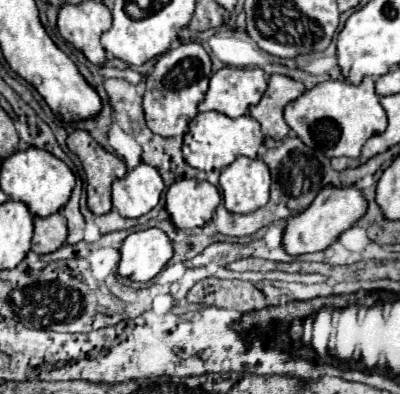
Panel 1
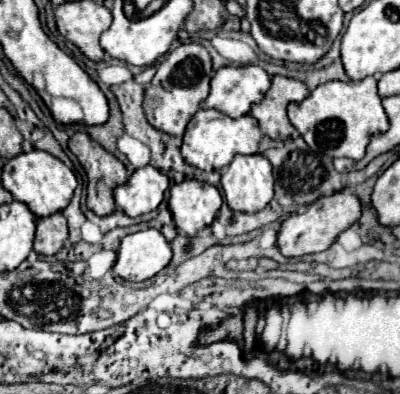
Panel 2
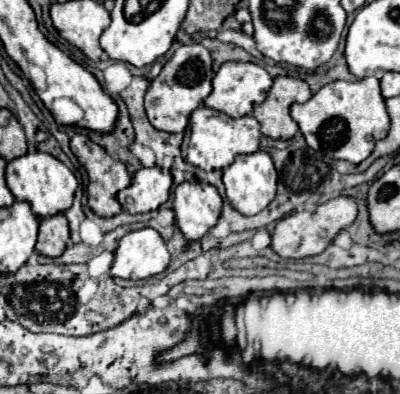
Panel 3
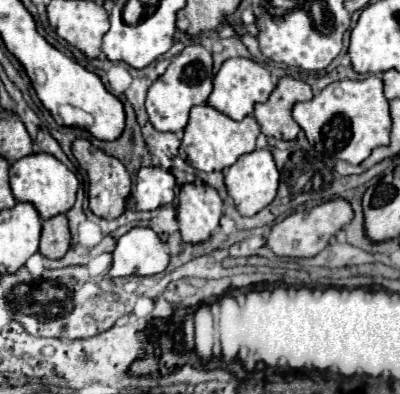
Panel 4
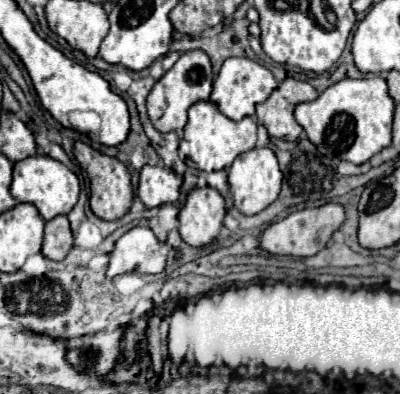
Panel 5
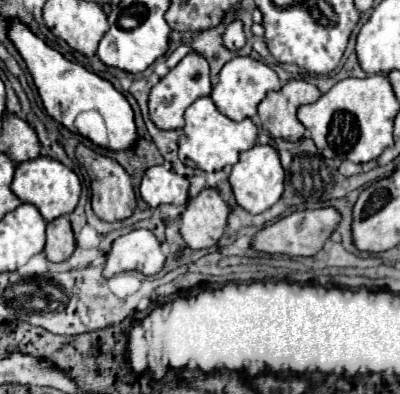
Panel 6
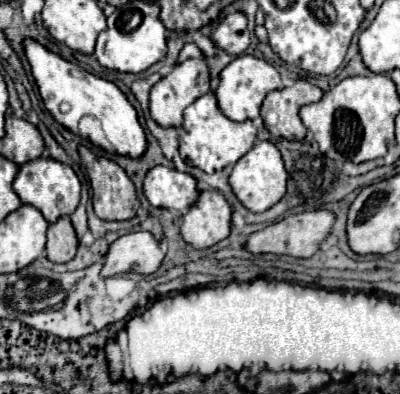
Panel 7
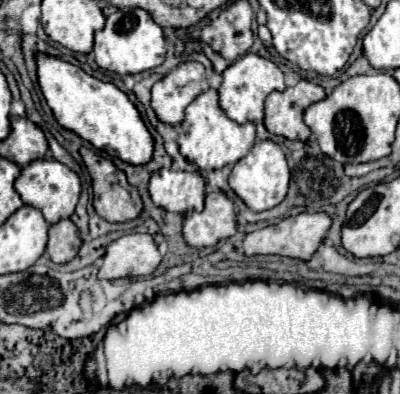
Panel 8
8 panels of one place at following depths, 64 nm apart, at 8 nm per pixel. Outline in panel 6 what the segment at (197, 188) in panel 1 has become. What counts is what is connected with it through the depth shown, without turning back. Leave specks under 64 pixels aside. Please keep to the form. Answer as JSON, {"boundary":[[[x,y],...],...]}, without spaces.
{"boundary":[[[204,188],[198,196],[188,200],[188,206],[180,216],[180,234],[184,242],[194,250],[214,246],[226,230],[228,214],[230,208],[222,200],[220,192]]]}

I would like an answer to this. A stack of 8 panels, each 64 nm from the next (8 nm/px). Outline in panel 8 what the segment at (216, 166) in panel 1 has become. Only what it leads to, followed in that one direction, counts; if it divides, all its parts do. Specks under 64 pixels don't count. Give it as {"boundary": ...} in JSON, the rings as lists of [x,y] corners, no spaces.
{"boundary":[[[212,88],[206,90],[204,94],[200,94],[186,108],[186,118],[178,128],[180,128],[180,132],[178,132],[180,134],[178,136],[180,154],[204,172],[212,172],[226,164],[236,164],[240,158],[244,158],[250,152],[250,148],[256,142],[254,124],[252,122],[238,124],[238,122],[230,120],[218,104],[218,92]]]}

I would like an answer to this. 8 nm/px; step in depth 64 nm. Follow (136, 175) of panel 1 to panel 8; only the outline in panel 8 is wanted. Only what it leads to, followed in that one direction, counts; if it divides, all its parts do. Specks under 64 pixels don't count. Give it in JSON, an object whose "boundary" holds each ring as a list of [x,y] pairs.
{"boundary":[[[160,168],[148,182],[152,202],[168,212],[200,212],[204,208],[204,192],[206,182],[200,172]]]}

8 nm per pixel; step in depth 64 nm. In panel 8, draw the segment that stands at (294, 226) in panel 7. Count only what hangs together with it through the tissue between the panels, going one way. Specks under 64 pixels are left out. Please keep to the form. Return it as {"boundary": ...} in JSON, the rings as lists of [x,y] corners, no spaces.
{"boundary":[[[314,212],[314,214],[298,214],[298,216],[290,216],[280,220],[276,226],[266,226],[260,228],[256,232],[250,232],[244,242],[242,242],[242,250],[246,256],[252,254],[278,254],[278,256],[290,256],[290,258],[298,258],[298,260],[310,260],[312,254],[318,250],[320,242],[324,240],[328,228],[332,224],[332,218],[326,212]]]}

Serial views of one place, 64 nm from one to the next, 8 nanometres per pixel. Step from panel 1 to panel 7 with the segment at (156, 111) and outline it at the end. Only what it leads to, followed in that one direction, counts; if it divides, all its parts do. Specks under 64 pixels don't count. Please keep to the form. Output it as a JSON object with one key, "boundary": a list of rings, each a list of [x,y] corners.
{"boundary":[[[190,58],[172,68],[168,76],[164,76],[160,82],[152,86],[150,92],[150,116],[160,124],[162,128],[178,128],[182,126],[182,112],[186,106],[190,106],[196,98],[206,94],[210,90],[210,76],[208,66],[204,58]]]}

